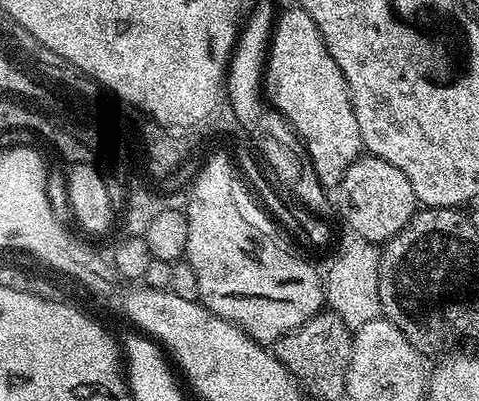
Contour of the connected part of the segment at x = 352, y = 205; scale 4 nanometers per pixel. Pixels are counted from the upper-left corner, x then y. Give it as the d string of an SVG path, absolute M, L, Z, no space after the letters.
M361 155L346 171L338 186L344 192L340 201L340 213L344 221L353 229L355 236L361 241L386 243L394 235L398 235L408 225L409 219L418 211L418 202L414 195L414 187L410 187L410 179L394 167L394 163L386 163L386 159Z

